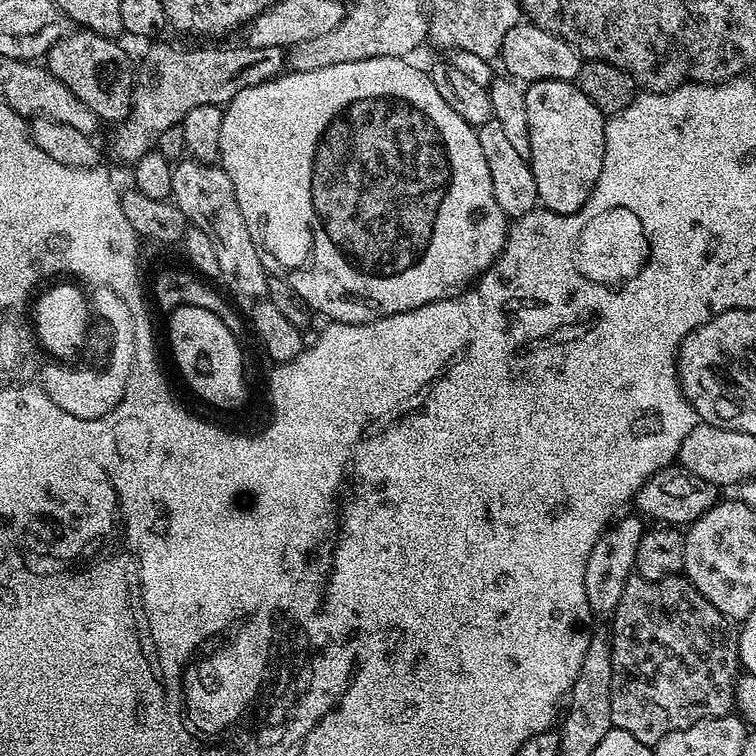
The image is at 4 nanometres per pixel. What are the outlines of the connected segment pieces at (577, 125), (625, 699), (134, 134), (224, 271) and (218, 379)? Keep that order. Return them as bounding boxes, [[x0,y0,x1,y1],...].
[[524,80,606,216],[610,574,742,746],[112,44,286,166],[171,158,269,297],[167,306,248,408]]

